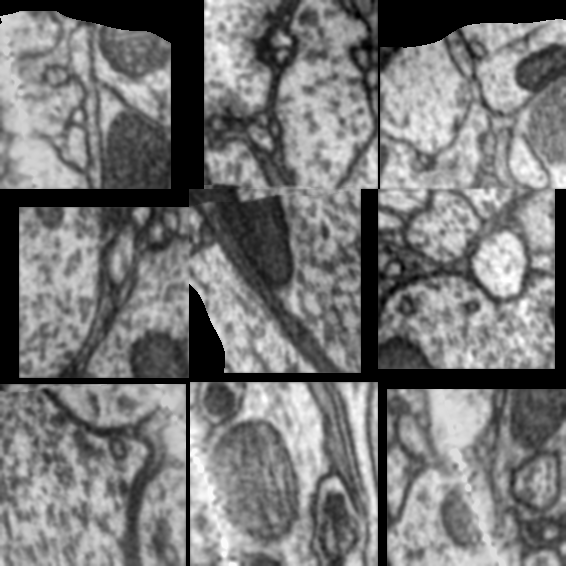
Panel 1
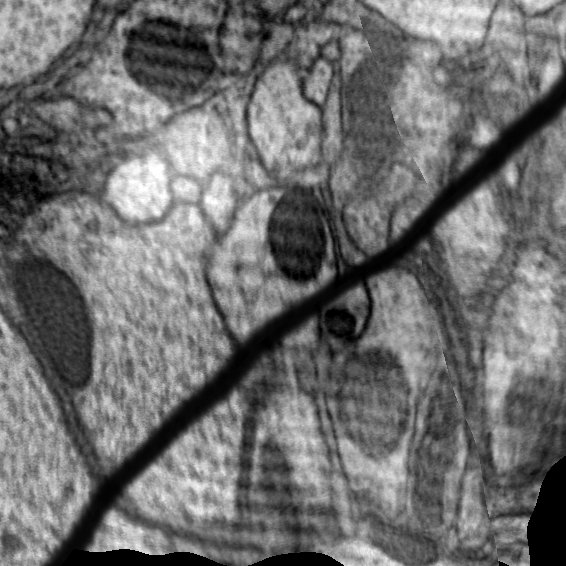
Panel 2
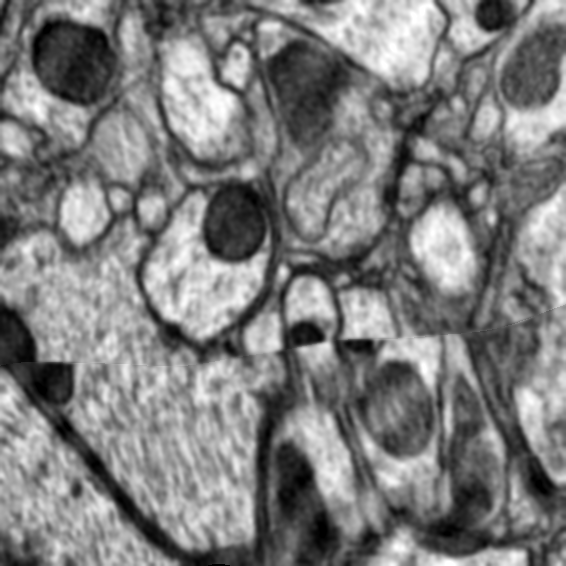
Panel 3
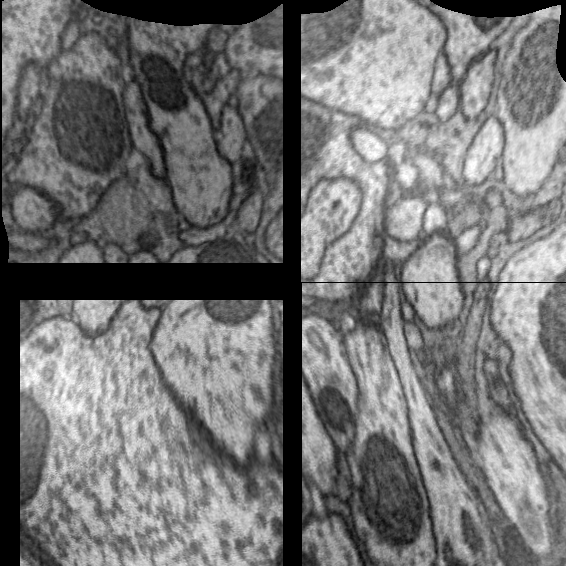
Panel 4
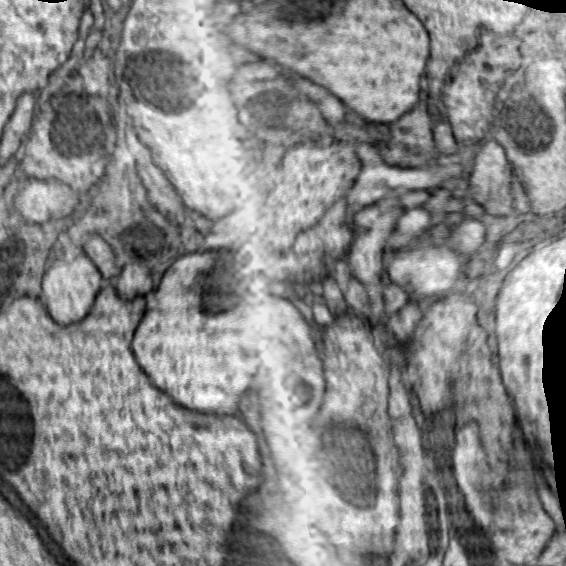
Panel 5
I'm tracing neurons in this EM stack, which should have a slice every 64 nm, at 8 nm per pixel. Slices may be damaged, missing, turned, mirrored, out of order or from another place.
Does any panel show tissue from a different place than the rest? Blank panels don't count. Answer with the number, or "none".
none

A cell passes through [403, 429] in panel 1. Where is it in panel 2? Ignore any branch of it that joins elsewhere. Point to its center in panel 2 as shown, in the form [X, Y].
[257, 177]

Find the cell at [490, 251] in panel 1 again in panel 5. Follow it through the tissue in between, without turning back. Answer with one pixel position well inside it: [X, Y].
[70, 291]

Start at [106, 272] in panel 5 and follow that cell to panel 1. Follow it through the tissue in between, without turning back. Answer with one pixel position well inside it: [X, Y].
[541, 263]

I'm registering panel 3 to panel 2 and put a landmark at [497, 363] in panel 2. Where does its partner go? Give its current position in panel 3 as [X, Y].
[527, 399]

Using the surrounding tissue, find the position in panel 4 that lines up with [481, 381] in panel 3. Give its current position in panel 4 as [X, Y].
[446, 441]

